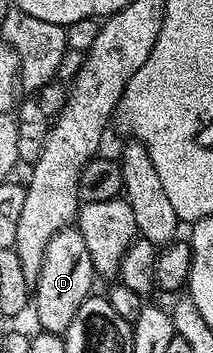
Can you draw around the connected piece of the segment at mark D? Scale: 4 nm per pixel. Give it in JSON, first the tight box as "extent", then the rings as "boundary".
{"extent":[33,229,97,335],"boundary":[[[79,229],[57,232],[57,236],[49,240],[49,248],[45,248],[39,279],[33,284],[33,310],[35,306],[38,329],[48,334],[66,335],[69,324],[73,324],[73,316],[77,316],[77,308],[81,308],[86,298],[92,297],[94,282],[97,282],[97,275],[93,260],[89,260],[89,248],[85,248]]]}

